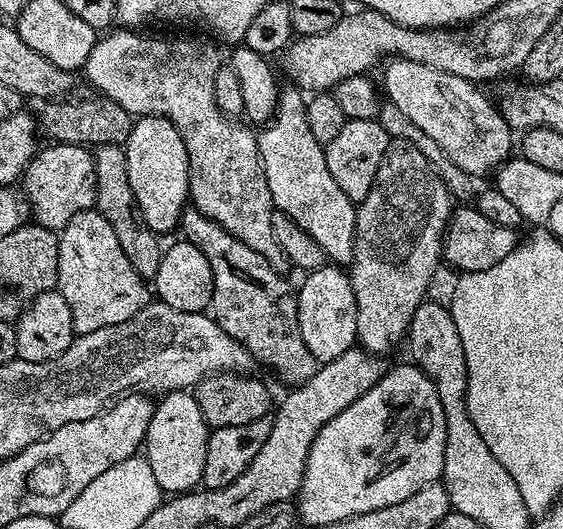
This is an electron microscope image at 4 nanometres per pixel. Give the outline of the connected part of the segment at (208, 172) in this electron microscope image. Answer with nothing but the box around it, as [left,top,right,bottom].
[85,30,285,265]

